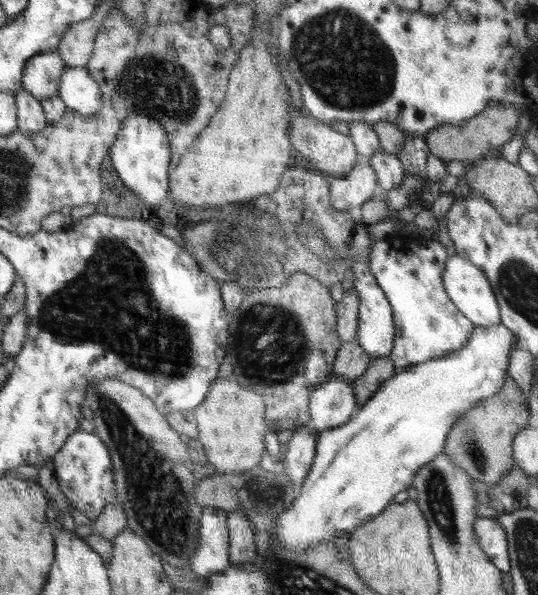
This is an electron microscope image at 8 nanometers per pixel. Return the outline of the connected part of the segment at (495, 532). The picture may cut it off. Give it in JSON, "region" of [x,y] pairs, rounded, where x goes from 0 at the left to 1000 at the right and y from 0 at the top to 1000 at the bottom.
{"region":[[[888,871],[885,879],[879,879],[877,884],[881,884],[885,908],[888,908],[888,914],[892,914],[892,921],[900,924],[900,929],[907,931],[911,946],[918,948],[933,960],[948,960],[944,908],[941,894],[937,894],[937,887],[929,884],[929,879],[918,874],[918,871]]]}

